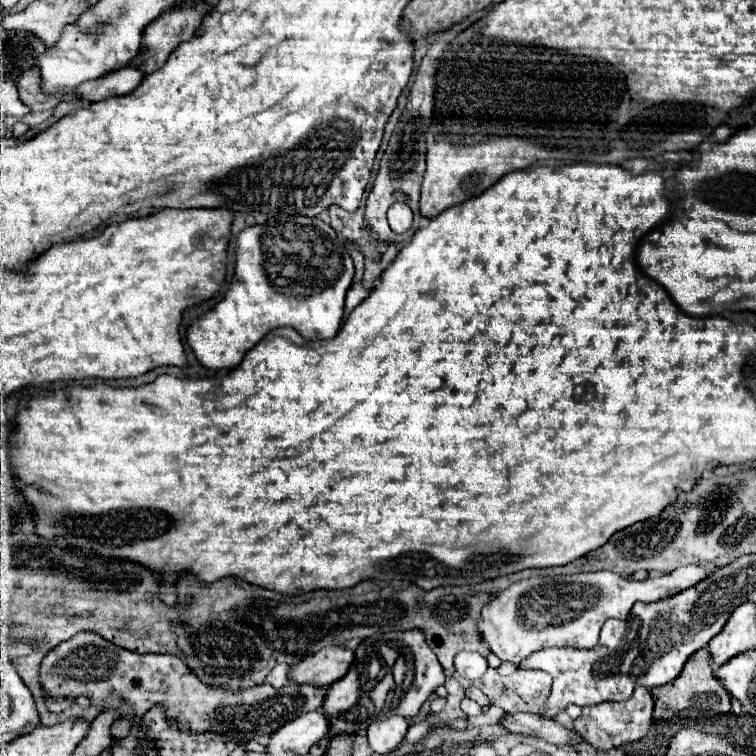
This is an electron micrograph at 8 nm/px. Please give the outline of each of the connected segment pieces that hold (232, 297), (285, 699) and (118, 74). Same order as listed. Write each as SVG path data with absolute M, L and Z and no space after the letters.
M286 216L272 218L266 224L248 226L236 236L236 268L228 290L214 306L214 310L208 310L192 320L186 332L186 340L202 366L220 370L236 368L244 354L278 326L290 326L306 340L334 338L342 322L344 298L352 286L352 278L354 262L346 250L344 240L322 220L308 216Z
M78 632L76 636L72 636L70 640L58 644L56 648L52 648L46 658L42 660L40 666L40 682L44 688L44 694L54 698L54 704L48 704L48 708L52 712L62 712L70 706L70 702L78 696L88 696L96 706L106 708L116 708L120 710L122 716L126 716L128 712L136 714L136 724L140 722L140 718L154 706L154 704L162 704L166 714L170 718L176 718L180 728L190 730L192 732L206 732L212 730L216 734L226 734L232 738L244 738L244 740L252 740L258 736L270 736L272 732L276 732L276 728L284 726L288 720L294 720L296 716L302 716L306 712L318 710L324 706L324 698L326 698L326 686L314 686L314 684L296 684L290 682L282 688L274 688L272 684L264 682L260 686L252 686L246 690L222 690L222 688L212 688L206 686L200 678L196 678L188 666L178 658L178 656L166 656L166 654L138 654L138 652L130 652L124 650L108 640L104 640L102 636L98 636L96 632Z
M126 66L126 68L120 68L116 72L102 76L100 80L82 84L78 88L78 92L86 102L98 102L98 100L106 100L110 96L122 96L122 94L132 92L142 82L142 78L144 78L144 74L140 70Z

